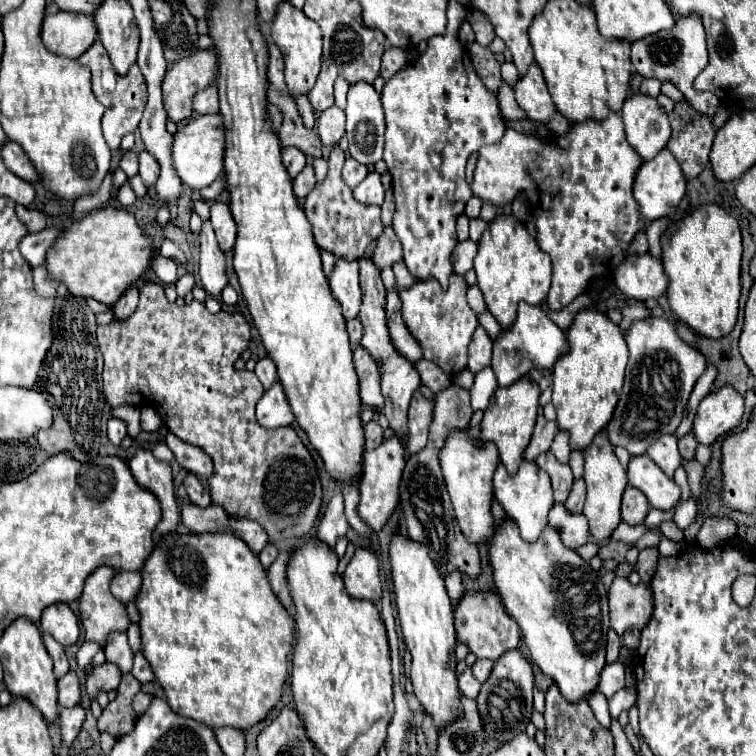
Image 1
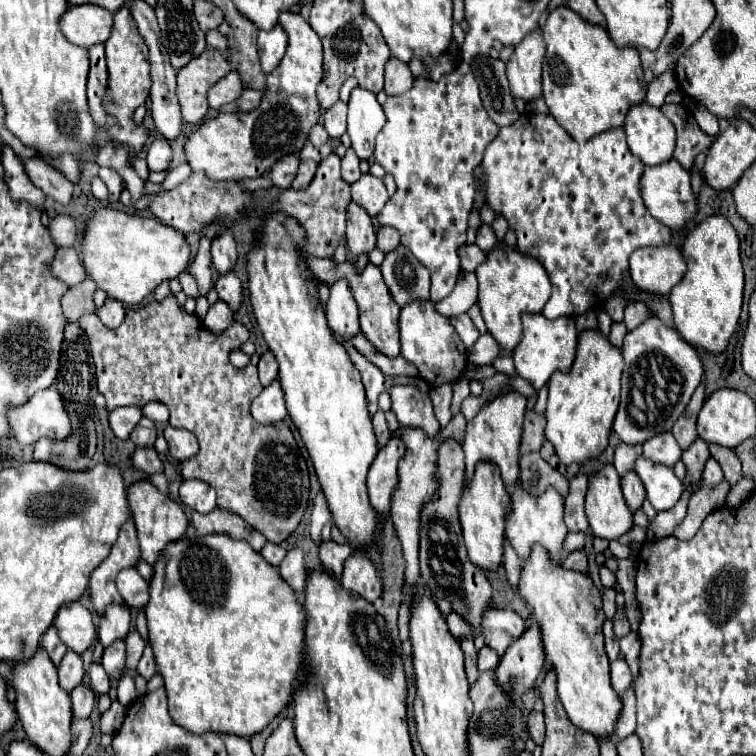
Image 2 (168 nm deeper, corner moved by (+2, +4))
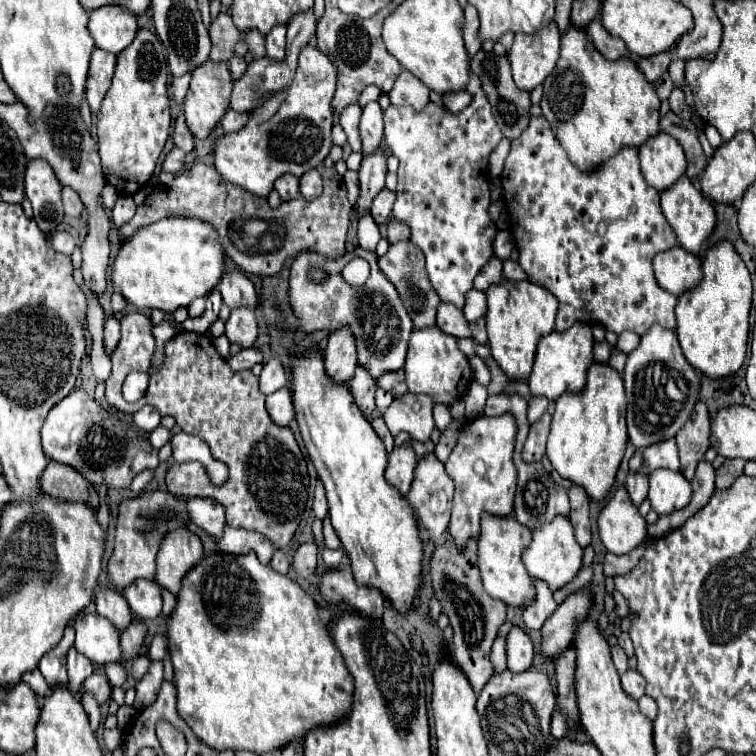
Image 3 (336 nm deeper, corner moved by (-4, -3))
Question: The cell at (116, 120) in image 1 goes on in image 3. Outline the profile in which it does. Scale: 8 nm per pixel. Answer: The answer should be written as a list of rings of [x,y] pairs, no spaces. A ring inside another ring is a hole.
[[[95,49],[93,51],[93,59],[91,59],[91,67],[89,67],[89,79],[87,79],[87,103],[93,115],[99,113],[101,101],[109,89],[113,71],[115,71],[115,55],[109,51],[101,51]]]

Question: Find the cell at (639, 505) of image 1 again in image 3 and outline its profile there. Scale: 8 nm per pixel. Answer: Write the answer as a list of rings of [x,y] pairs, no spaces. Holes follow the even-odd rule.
[[[643,471],[637,473],[629,473],[627,475],[627,483],[625,483],[631,501],[639,507],[645,499],[647,499],[647,475]]]

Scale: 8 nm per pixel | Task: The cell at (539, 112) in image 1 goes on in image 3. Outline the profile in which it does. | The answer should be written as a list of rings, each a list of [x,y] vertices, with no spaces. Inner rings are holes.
[[[551,21],[537,35],[515,35],[509,51],[515,85],[523,91],[533,91],[553,71],[559,57],[559,29]]]

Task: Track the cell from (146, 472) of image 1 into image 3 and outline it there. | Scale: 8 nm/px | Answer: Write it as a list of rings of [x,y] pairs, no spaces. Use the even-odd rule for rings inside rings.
[[[173,529],[165,533],[157,553],[157,575],[155,581],[177,595],[177,583],[185,575],[189,563],[201,559],[203,547],[199,537],[189,529]]]

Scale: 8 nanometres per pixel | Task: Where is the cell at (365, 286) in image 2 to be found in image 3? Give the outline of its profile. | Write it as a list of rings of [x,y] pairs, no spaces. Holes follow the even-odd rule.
[[[357,247],[353,253],[345,253],[341,259],[321,259],[321,255],[297,255],[297,259],[291,265],[289,301],[305,333],[315,333],[319,329],[333,331],[339,325],[349,325],[357,339],[359,365],[367,367],[375,379],[379,379],[379,375],[383,375],[385,371],[403,369],[407,341],[409,341],[413,323],[393,283],[389,283],[389,279],[381,273],[375,253],[369,253]],[[353,257],[363,257],[371,265],[371,275],[363,287],[351,287],[341,275],[343,267]],[[311,267],[319,267],[321,271],[325,271],[327,277],[323,281],[311,279],[309,275]]]

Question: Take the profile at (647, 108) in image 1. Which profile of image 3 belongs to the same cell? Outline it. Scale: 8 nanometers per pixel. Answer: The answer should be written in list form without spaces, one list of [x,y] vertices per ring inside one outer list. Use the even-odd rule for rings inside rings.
[[[659,131],[649,137],[639,149],[641,171],[651,187],[663,191],[671,187],[681,175],[685,175],[683,147],[671,135]]]

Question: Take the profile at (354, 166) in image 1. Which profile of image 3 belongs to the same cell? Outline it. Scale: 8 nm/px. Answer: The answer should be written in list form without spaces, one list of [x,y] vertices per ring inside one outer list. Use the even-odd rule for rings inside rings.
[[[347,171],[347,173],[343,175],[343,181],[345,181],[345,185],[347,185],[351,205],[355,205],[357,195],[359,195],[359,177],[357,177],[357,171]]]

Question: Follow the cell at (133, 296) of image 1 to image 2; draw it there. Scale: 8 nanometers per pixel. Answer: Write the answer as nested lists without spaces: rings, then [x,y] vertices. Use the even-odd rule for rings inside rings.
[[[103,304],[95,310],[95,314],[107,328],[117,328],[125,318],[125,308],[123,304]]]

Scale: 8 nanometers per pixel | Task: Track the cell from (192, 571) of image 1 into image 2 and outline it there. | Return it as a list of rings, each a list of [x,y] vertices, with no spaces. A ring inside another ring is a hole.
[[[209,534],[209,536],[199,538],[199,540],[195,540],[195,542],[191,542],[191,540],[187,540],[187,542],[185,542],[185,540],[177,540],[177,542],[173,542],[173,544],[167,546],[167,550],[161,554],[161,558],[157,560],[157,564],[153,566],[153,570],[155,570],[155,572],[153,572],[153,578],[151,578],[151,582],[149,582],[149,586],[151,586],[151,600],[149,600],[147,608],[145,608],[147,624],[149,624],[149,644],[153,646],[153,652],[155,652],[157,670],[161,672],[161,676],[163,676],[163,680],[165,680],[165,690],[167,690],[167,698],[169,698],[169,714],[171,714],[171,718],[175,720],[175,724],[187,728],[187,730],[193,732],[193,734],[217,732],[217,734],[235,734],[235,736],[243,736],[243,738],[251,738],[253,734],[259,734],[261,730],[265,730],[265,728],[269,726],[269,722],[271,722],[275,716],[279,716],[281,710],[291,702],[291,698],[293,698],[293,694],[295,694],[295,688],[301,684],[303,672],[305,672],[305,608],[297,602],[297,596],[295,596],[293,588],[279,576],[279,570],[277,570],[275,566],[267,564],[267,560],[263,560],[263,556],[261,556],[259,552],[255,552],[245,540],[233,540],[233,538],[225,536],[225,534],[223,534],[223,536],[221,536],[221,534]]]

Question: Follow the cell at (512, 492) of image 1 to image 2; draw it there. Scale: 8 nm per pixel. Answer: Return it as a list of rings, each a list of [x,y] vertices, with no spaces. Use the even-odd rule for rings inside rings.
[[[517,484],[515,492],[511,494],[511,502],[513,502],[513,510],[507,516],[507,538],[509,538],[511,546],[515,548],[515,552],[519,554],[519,558],[527,560],[533,544],[539,544],[539,546],[547,548],[547,554],[551,556],[551,560],[555,560],[555,564],[559,564],[565,558],[563,540],[569,532],[563,522],[563,498],[551,488],[543,496],[533,498]]]

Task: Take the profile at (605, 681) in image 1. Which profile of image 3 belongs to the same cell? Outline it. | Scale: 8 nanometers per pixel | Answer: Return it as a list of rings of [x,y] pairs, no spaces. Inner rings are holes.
[[[625,671],[621,675],[621,685],[623,685],[623,691],[633,699],[643,697],[645,693],[645,679],[637,671]]]

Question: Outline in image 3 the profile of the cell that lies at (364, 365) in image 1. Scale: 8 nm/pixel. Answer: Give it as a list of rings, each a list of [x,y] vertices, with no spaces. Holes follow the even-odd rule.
[[[357,365],[353,379],[349,381],[349,387],[355,395],[355,403],[361,407],[361,411],[369,417],[375,409],[375,389],[377,381],[369,375],[369,371],[363,365]]]

